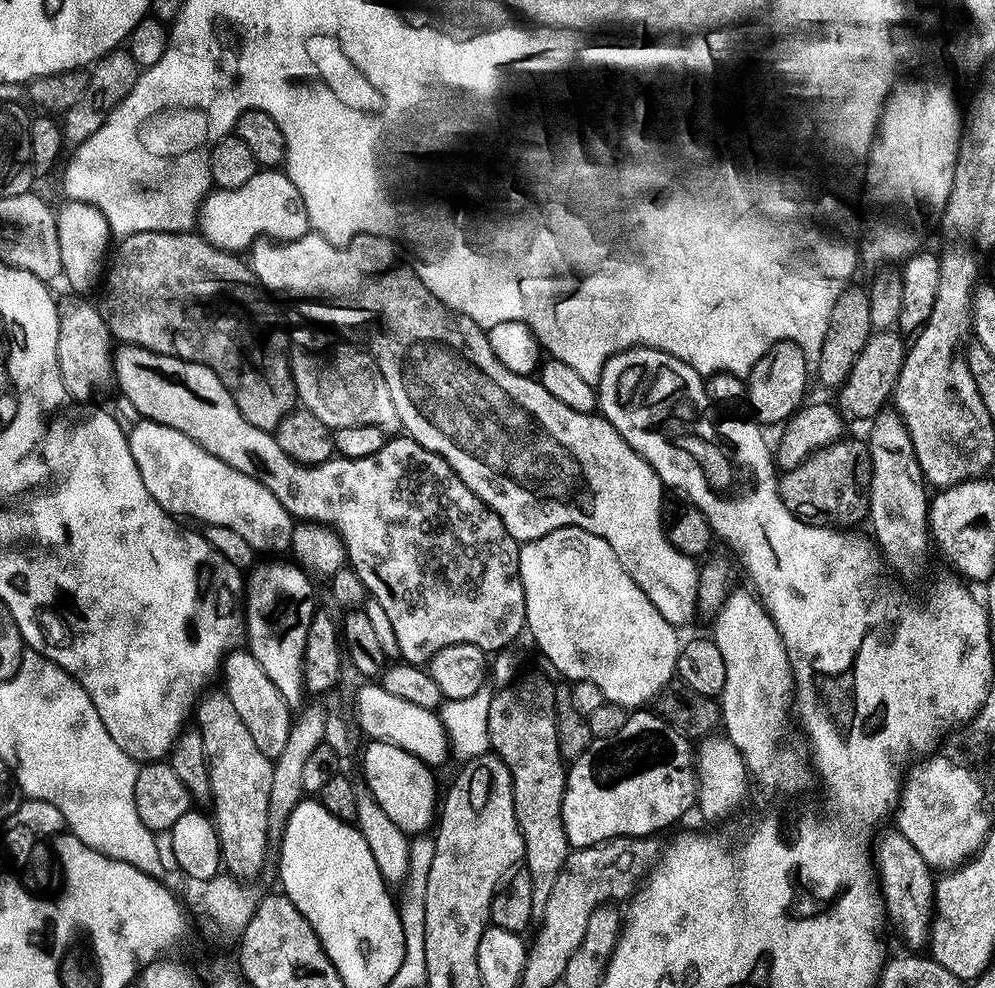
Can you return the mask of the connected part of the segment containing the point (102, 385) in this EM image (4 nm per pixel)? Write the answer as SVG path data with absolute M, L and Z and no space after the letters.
M67 294L59 297L56 309L58 310L58 370L62 374L62 386L66 386L69 396L76 402L92 402L95 396L100 396L114 384L112 375L112 354L114 341L108 333L106 322L102 322L102 314L95 303L92 304L80 294Z

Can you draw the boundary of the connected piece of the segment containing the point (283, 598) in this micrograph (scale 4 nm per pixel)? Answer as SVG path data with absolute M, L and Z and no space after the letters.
M284 558L269 560L272 560L269 564L257 563L246 576L246 648L262 665L262 670L266 670L270 682L278 686L278 694L282 694L289 706L296 706L306 696L306 630L310 630L312 615L318 610L312 597L314 580L295 562Z

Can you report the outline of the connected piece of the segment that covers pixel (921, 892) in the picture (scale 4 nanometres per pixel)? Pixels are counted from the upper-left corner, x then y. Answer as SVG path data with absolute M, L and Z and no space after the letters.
M891 830L884 837L881 835L874 844L874 868L878 873L878 883L882 889L885 905L890 906L890 918L896 922L900 936L909 944L909 949L920 950L929 943L934 909L936 907L936 885L933 869L910 846L899 830Z

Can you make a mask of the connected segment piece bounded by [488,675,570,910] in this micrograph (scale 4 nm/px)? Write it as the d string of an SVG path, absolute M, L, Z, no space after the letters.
M522 676L513 679L510 684L497 687L496 692L491 693L488 742L491 751L499 756L500 760L510 770L512 793L514 794L514 814L524 839L522 864L523 867L527 868L532 879L534 909L539 910L546 906L546 898L550 898L550 889L554 886L554 878L558 878L558 870L562 870L570 851L566 830L562 826L562 818L560 817L566 768L558 750L556 689L553 681L548 681L544 676Z

